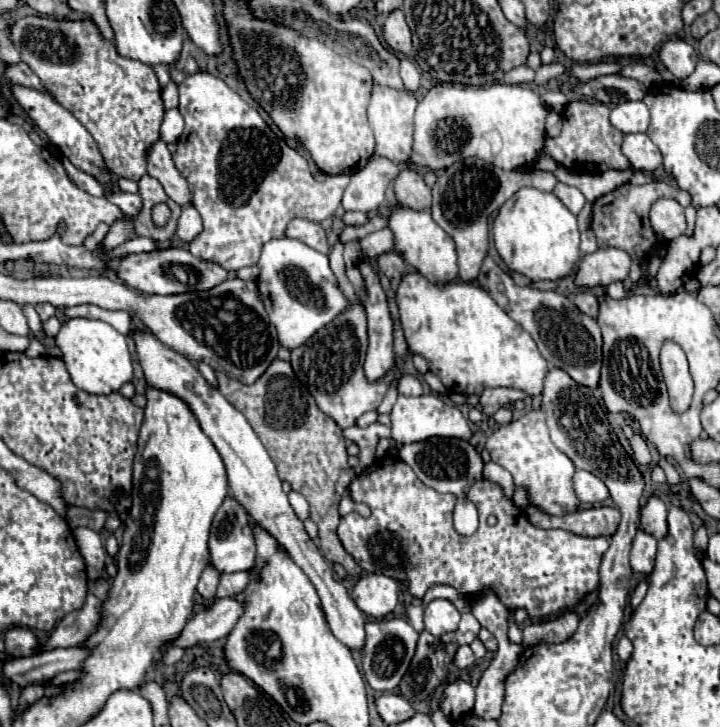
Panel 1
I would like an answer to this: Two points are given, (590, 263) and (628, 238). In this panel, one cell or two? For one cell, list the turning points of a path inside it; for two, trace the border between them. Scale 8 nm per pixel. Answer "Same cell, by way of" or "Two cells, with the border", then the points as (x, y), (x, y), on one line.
Two cells, with the border (600, 247), (620, 248), (622, 251), (629, 253), (629, 256), (631, 256), (632, 258), (632, 266), (629, 275), (625, 278), (625, 281)

